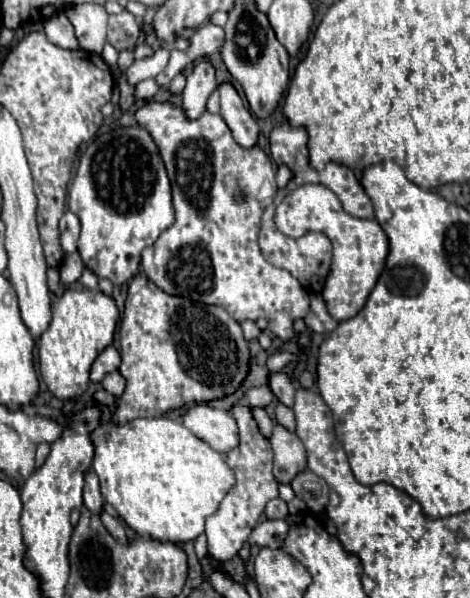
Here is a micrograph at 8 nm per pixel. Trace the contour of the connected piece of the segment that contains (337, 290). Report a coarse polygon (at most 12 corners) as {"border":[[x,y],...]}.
{"border":[[303,185],[277,205],[297,239],[317,213],[333,243],[321,295],[335,321],[363,309],[389,239],[375,219],[347,215],[335,193]]}

